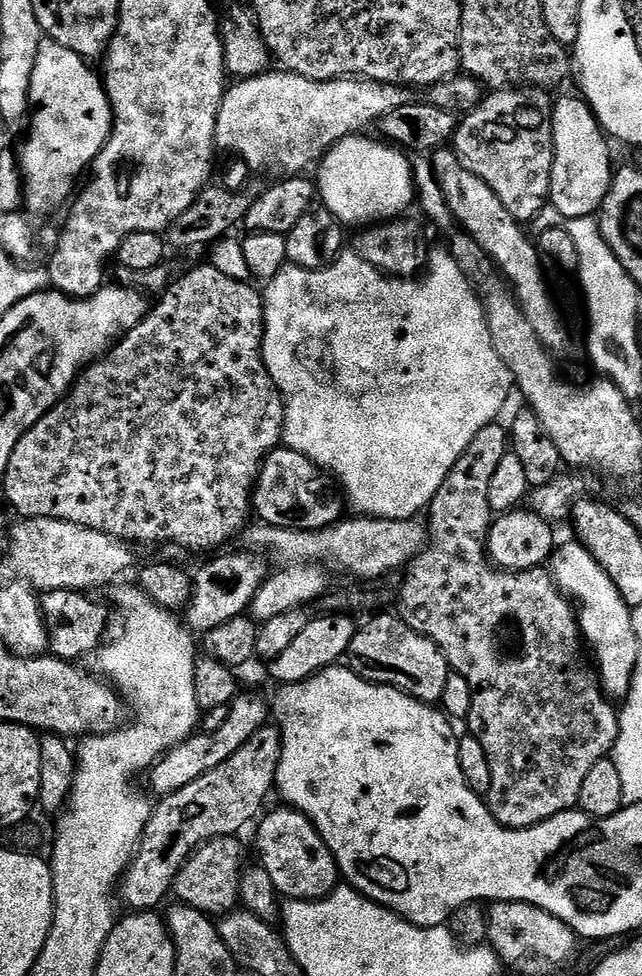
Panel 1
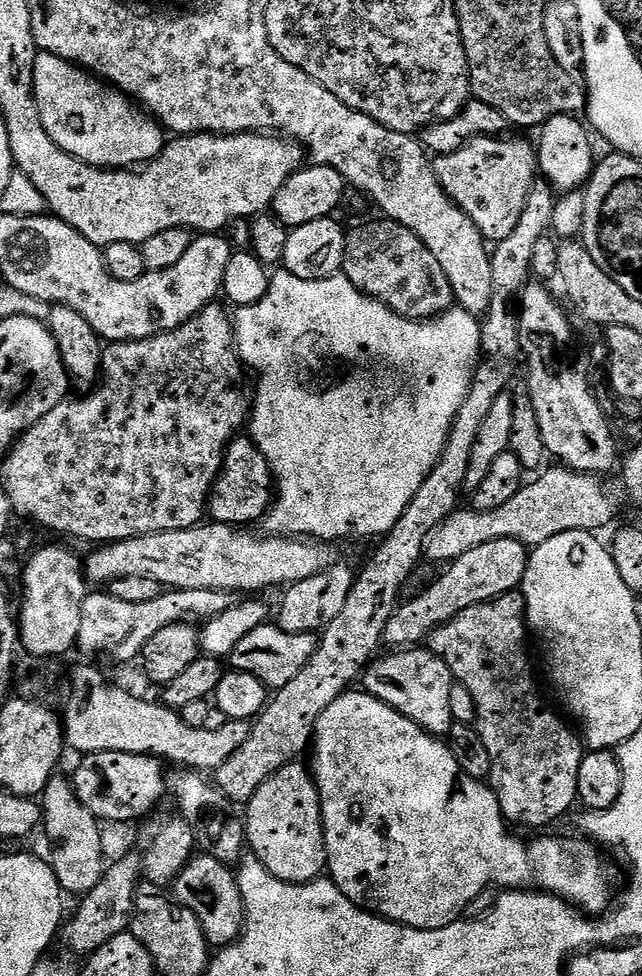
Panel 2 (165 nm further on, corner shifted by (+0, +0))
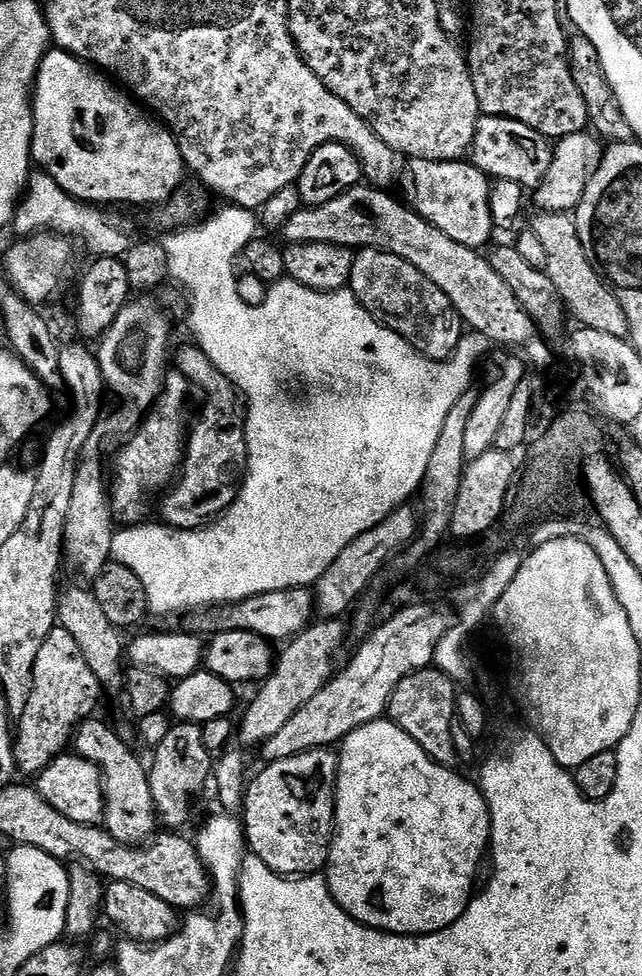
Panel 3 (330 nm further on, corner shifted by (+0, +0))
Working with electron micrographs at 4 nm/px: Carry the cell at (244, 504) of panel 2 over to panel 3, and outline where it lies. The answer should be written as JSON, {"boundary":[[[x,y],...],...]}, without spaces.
{"boundary":[[[188,342],[177,356],[175,353],[174,364],[187,383],[189,380],[196,388],[208,388],[204,396],[208,405],[200,421],[193,428],[191,425],[190,443],[178,479],[171,485],[167,493],[169,496],[164,500],[162,520],[169,528],[202,528],[224,513],[236,501],[236,493],[240,491],[240,481],[244,479],[244,470],[248,466],[242,408],[238,403],[236,389],[222,382],[220,373],[202,355],[195,343]]]}

